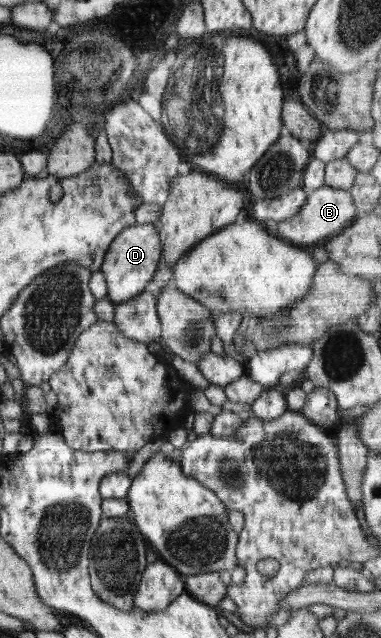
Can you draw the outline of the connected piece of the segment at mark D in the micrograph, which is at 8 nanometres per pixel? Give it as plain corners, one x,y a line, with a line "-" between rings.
135,224
122,230
112,240
101,267
107,285
107,299
120,304
141,295
147,285
152,283
162,252
160,233
153,224

